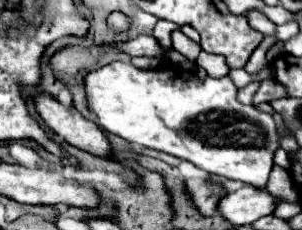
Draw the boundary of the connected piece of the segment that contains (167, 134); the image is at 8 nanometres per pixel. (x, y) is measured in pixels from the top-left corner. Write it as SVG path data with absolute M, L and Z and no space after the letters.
M115 61L89 71L83 85L87 107L97 115L103 131L185 159L211 175L239 179L261 189L267 185L273 153L279 147L275 121L253 105L239 103L229 77L199 81L193 71L173 65L141 71L131 63Z

